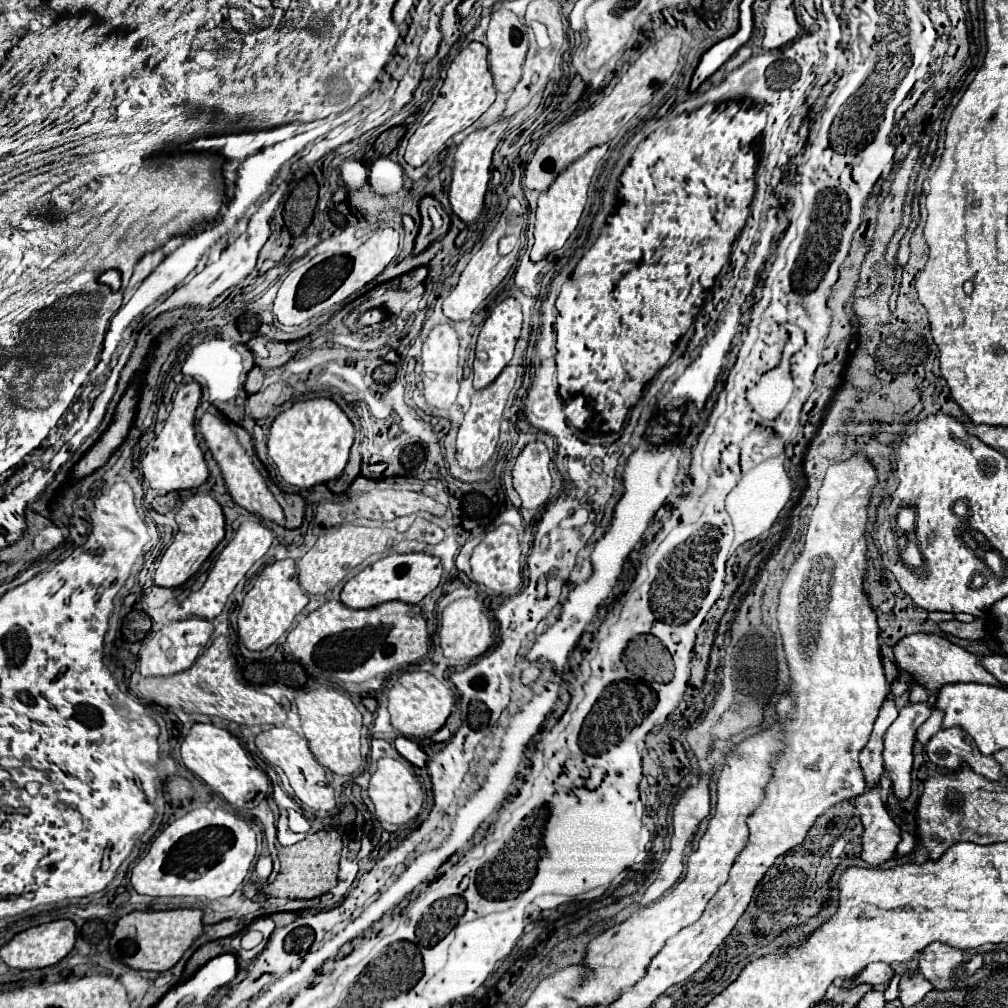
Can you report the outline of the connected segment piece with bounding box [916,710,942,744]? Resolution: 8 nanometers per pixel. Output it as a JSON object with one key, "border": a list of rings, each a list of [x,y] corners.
{"border":[[[934,710],[932,716],[918,728],[916,740],[922,742],[922,744],[928,744],[928,740],[940,730],[940,718],[942,718],[942,712],[940,712],[940,710]]]}

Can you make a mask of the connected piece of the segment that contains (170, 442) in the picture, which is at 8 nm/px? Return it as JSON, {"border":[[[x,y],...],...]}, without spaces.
{"border":[[[198,382],[184,384],[174,398],[172,412],[162,428],[162,432],[156,436],[154,446],[148,448],[144,460],[142,460],[142,474],[148,480],[148,486],[154,490],[164,492],[176,492],[176,490],[190,490],[198,488],[208,478],[208,466],[204,460],[204,452],[196,440],[194,432],[194,412],[202,398],[202,386]]]}

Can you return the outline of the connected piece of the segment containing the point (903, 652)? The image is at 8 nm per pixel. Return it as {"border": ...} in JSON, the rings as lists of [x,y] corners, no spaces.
{"border":[[[910,634],[898,640],[894,650],[894,662],[900,672],[908,674],[912,682],[926,686],[928,692],[938,692],[942,686],[952,682],[984,682],[996,684],[996,678],[982,666],[976,654],[952,644],[942,634]]]}

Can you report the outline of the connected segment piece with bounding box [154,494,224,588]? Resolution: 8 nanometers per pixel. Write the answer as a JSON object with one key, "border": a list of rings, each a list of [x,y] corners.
{"border":[[[206,494],[190,496],[176,512],[176,522],[180,530],[174,536],[168,550],[160,556],[160,562],[154,570],[154,584],[164,588],[176,588],[184,584],[190,576],[194,576],[198,568],[204,564],[204,560],[210,556],[210,552],[224,538],[224,514],[220,504],[212,496],[206,496]]]}

